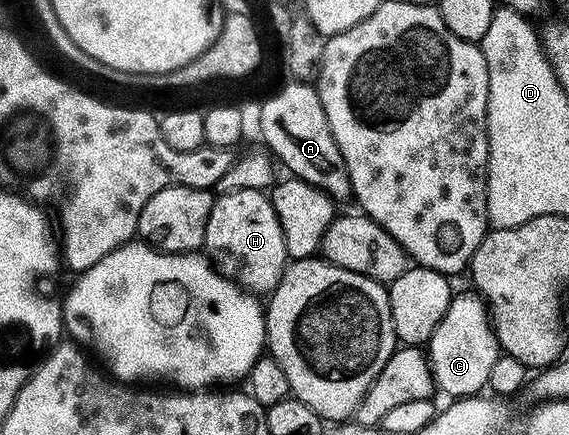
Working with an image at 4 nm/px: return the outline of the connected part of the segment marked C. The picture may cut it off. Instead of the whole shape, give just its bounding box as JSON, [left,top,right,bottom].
[427,292,499,399]

